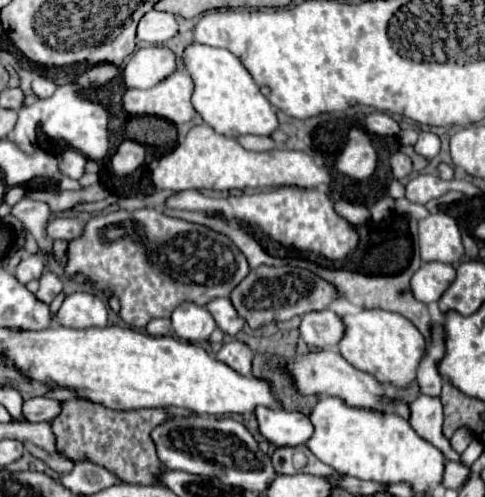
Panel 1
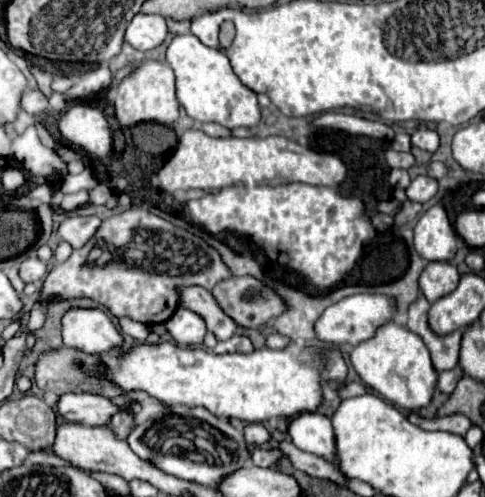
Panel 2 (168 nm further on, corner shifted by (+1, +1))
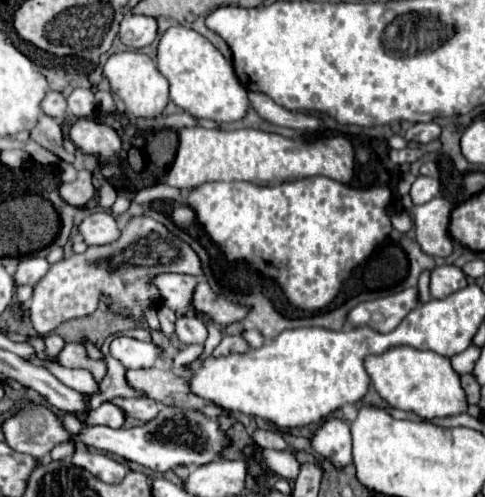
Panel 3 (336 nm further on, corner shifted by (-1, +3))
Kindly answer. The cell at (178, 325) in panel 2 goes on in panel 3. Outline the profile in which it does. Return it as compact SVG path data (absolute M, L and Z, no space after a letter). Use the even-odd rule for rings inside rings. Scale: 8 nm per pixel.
M182 315L176 319L176 337L182 345L190 345L190 343L202 345L206 341L206 335L208 331L202 319L188 317L188 315Z

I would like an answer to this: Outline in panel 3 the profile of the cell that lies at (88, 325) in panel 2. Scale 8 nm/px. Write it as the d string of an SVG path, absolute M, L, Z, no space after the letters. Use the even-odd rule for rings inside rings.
M120 337L112 341L110 355L126 369L150 369L162 357L162 349L152 341L142 343L130 337Z

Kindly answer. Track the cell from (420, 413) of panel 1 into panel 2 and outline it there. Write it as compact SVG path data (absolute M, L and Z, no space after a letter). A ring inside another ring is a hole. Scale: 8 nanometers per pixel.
M460 369L440 373L440 375L438 375L438 385L436 385L436 387L438 387L438 391L440 391L440 393L450 395L450 393L452 393L452 389L456 387L456 383L458 383L460 375L462 375L462 371L460 371Z

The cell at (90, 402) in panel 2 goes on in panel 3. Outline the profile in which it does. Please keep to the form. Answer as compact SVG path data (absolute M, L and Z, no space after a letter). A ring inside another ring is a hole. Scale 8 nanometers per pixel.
M112 399L128 417L136 417L140 421L150 421L158 415L160 405L154 399Z

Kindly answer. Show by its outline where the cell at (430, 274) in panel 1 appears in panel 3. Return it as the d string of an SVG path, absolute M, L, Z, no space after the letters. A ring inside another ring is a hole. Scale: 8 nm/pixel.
M440 265L432 269L432 279L430 279L430 295L434 299L444 299L452 295L458 289L464 289L468 285L466 275L462 273L460 267L454 265Z

